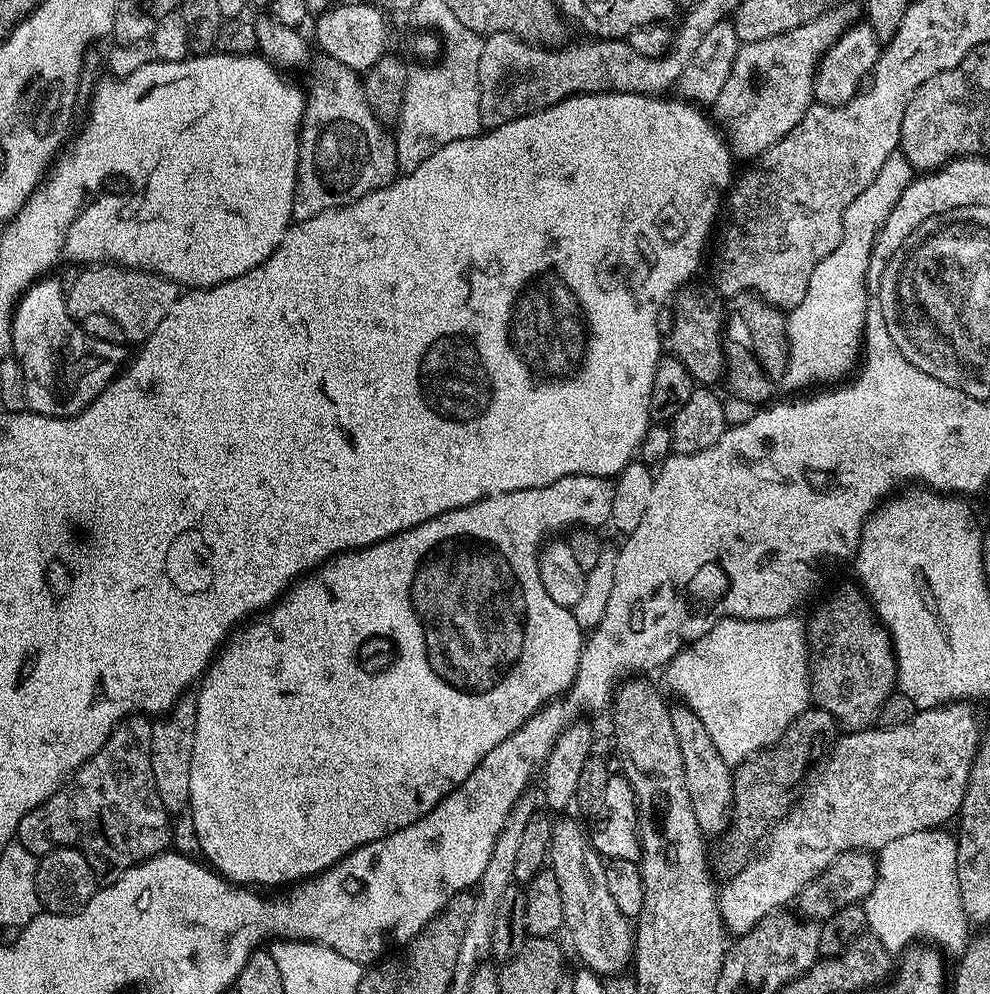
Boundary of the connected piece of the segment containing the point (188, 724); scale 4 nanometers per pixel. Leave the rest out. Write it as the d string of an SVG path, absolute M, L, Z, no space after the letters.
M185 694L169 712L163 713L152 725L150 742L150 766L154 774L154 786L160 795L162 806L169 814L180 814L188 808L190 798L190 758L194 758L194 730L198 726L196 697Z

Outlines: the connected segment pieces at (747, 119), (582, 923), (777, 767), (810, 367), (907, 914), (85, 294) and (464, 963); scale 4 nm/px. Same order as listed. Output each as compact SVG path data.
M837 3L835 8L829 8L818 18L798 26L794 30L786 30L786 34L774 34L774 38L762 38L762 42L741 44L734 58L734 70L730 70L730 78L726 78L726 86L722 86L722 94L718 94L714 111L721 120L722 131L732 149L733 157L752 156L759 158L762 153L773 148L778 141L808 113L814 103L814 85L816 70L820 60L828 53L830 46L842 33L861 19L862 8L856 4Z
M568 818L555 821L550 845L550 870L554 878L558 878L562 890L564 928L584 963L581 965L601 978L612 978L615 972L633 963L634 928L628 925L631 924L629 917L618 910L614 897L610 895L605 857L600 855L595 843L591 844L584 837L583 830L574 821L564 819Z
M809 706L773 747L735 765L732 773L732 822L723 833L724 845L720 848L720 872L724 878L737 876L746 867L754 856L752 847L756 843L759 845L769 829L785 815L789 807L788 795L804 776L804 767L812 756L816 736L824 736L827 732L837 731L837 728L836 719L829 712Z
M892 152L890 158L882 162L882 170L878 170L874 182L870 182L854 202L850 202L844 215L844 236L840 245L818 266L800 307L791 309L787 317L788 351L790 380L794 383L828 386L843 381L843 376L852 367L852 371L857 367L862 356L860 343L864 344L866 340L864 326L868 322L870 307L868 263L876 244L876 240L870 240L868 245L868 214L872 214L872 202L886 202L886 186L900 186L906 178L914 178L912 164L903 152Z
M923 828L914 834L902 834L902 838L894 838L894 842L886 842L886 846L879 849L874 890L862 902L862 909L867 931L876 936L890 953L900 954L917 942L923 942L935 946L941 953L949 952L956 958L970 943L970 921L964 913L958 882L956 836L944 831L948 830Z
M97 264L85 267L76 281L66 288L70 314L83 318L90 314L110 314L118 326L122 326L129 341L143 342L158 330L158 322L170 314L178 298L178 286L173 280L156 272L142 272L139 268L122 268L118 264Z
M532 786L529 787L528 791L521 793L514 810L509 814L508 823L504 825L504 830L494 846L494 854L482 874L478 891L475 893L474 914L470 916L470 926L466 928L466 938L462 940L462 950L459 951L461 969L475 969L478 962L489 959L492 947L492 927L496 921L496 913L501 907L500 896L507 894L508 887L512 884L512 876L517 875L518 846L522 846L522 834L526 830L526 824L538 815L541 809L545 807L545 804L546 792L544 788Z

